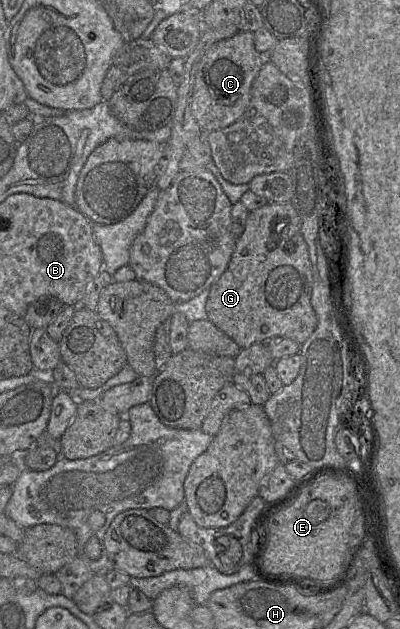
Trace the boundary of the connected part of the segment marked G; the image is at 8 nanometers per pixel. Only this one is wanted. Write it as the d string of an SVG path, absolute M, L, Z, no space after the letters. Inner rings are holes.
M290 202L267 203L249 212L245 228L236 238L227 268L209 288L205 304L207 320L230 337L240 349L248 348L254 343L267 342L272 337L289 338L302 344L317 326L310 300L312 288L312 265L296 210ZM277 219L280 219L281 225L274 228Z

